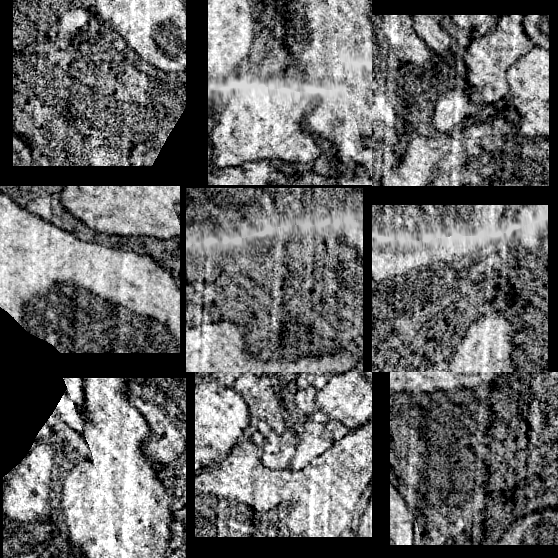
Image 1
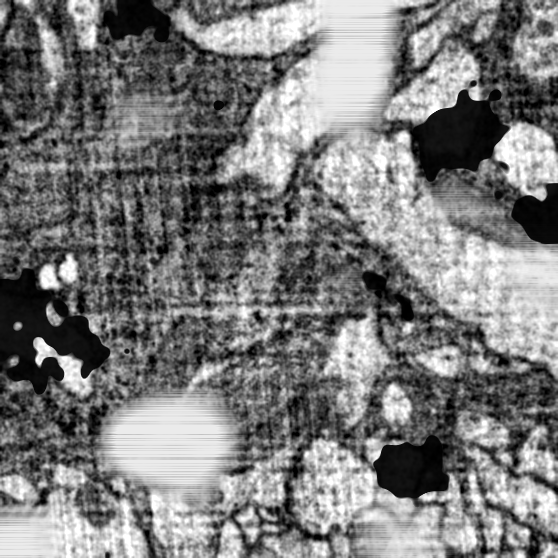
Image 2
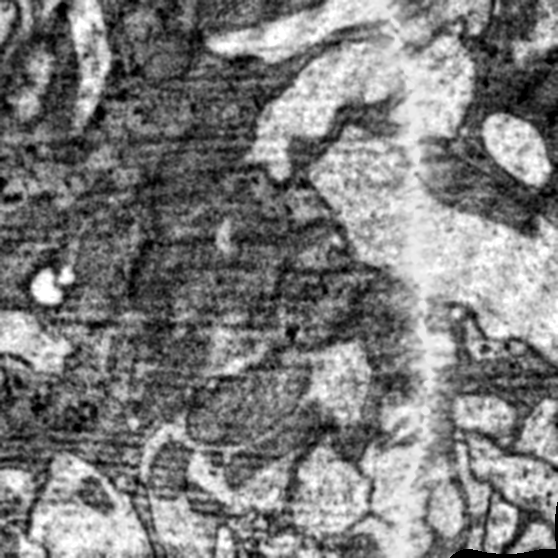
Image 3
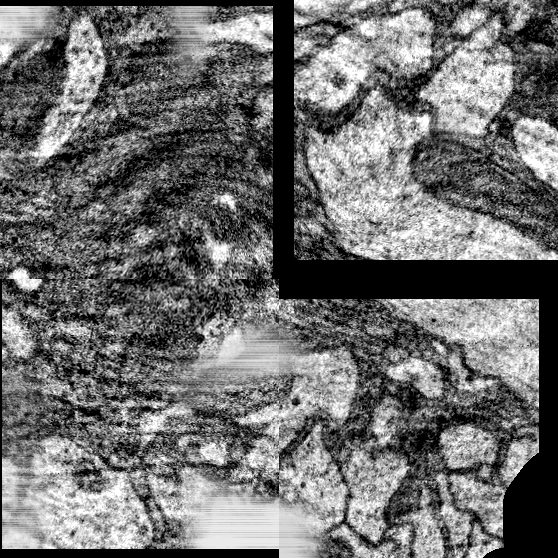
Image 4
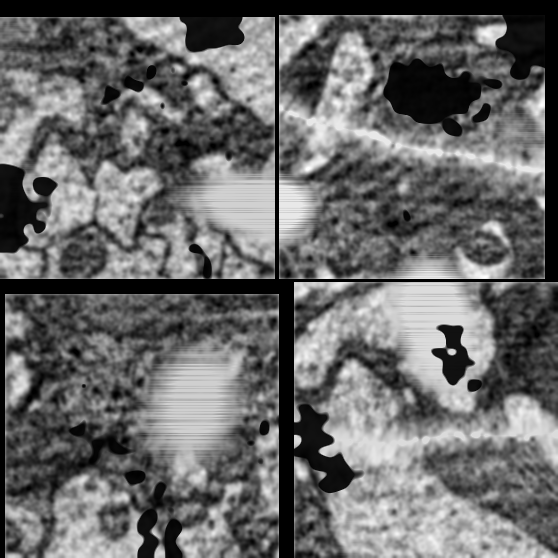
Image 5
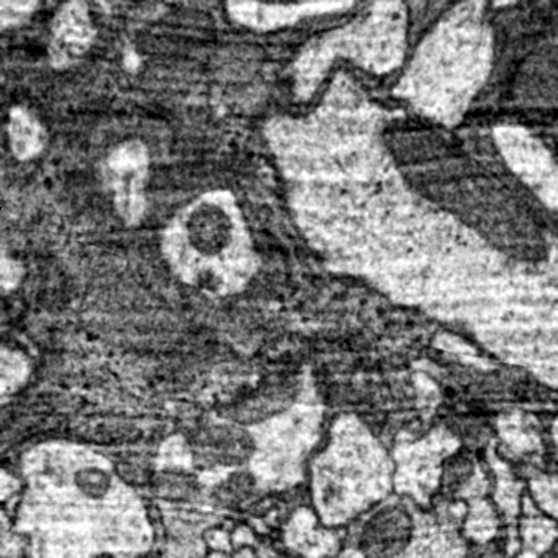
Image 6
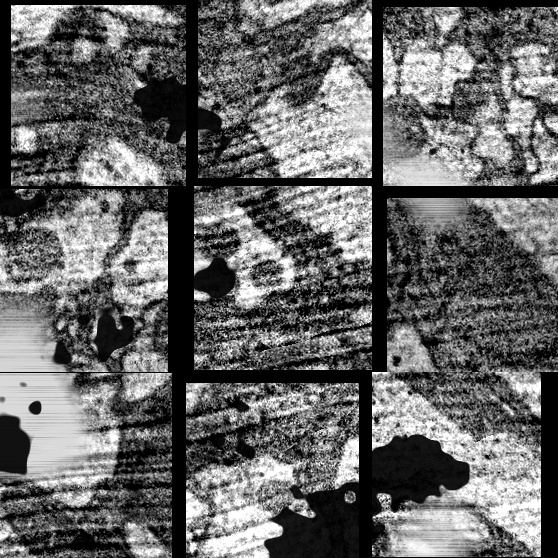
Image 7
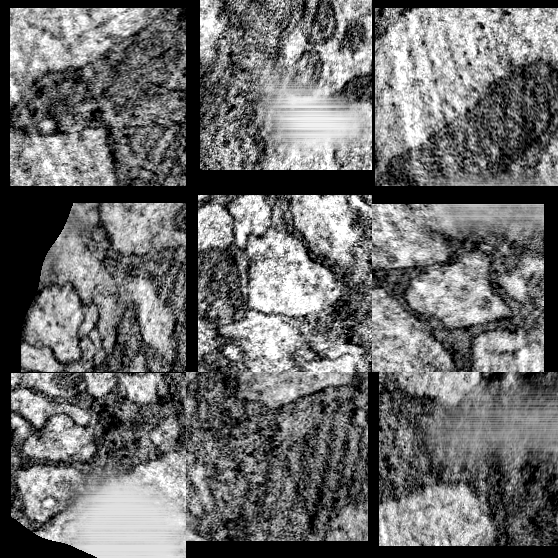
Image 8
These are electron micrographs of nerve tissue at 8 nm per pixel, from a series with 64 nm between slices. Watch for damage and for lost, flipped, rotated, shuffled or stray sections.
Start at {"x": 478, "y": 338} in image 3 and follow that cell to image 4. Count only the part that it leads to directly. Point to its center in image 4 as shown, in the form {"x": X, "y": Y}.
{"x": 456, "y": 375}

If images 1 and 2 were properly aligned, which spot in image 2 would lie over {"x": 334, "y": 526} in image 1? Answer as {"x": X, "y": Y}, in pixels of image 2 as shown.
{"x": 160, "y": 511}

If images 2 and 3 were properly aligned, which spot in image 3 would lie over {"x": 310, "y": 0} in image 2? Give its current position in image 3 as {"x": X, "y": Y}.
{"x": 313, "y": 8}

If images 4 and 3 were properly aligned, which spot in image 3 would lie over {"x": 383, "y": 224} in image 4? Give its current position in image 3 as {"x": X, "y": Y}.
{"x": 385, "y": 224}

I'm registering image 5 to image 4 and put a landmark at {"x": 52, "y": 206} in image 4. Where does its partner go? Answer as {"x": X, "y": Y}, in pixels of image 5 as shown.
{"x": 344, "y": 200}

